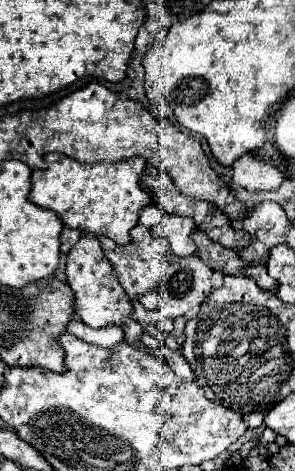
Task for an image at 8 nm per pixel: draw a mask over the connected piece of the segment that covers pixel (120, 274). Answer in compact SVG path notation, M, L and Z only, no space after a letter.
M137 224L131 230L131 244L127 244L127 246L117 246L107 236L99 236L99 242L101 242L105 258L111 262L113 270L117 272L117 278L119 278L119 282L125 288L125 292L127 292L129 298L139 298L145 292L155 290L161 284L163 276L167 274L167 252L169 252L169 244L163 238L155 236L151 228L145 228L145 226Z

